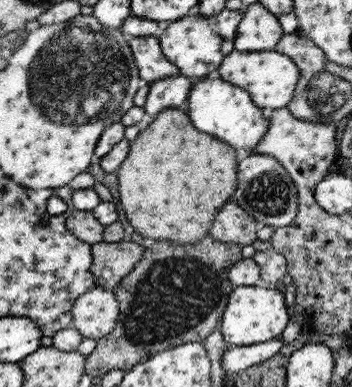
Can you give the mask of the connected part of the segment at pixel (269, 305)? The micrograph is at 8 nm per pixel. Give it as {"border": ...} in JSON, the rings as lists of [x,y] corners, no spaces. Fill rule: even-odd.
{"border":[[[257,285],[238,286],[230,293],[230,301],[218,327],[227,345],[247,346],[271,341],[282,335],[291,318],[292,310],[286,306],[283,285],[262,288]]]}

